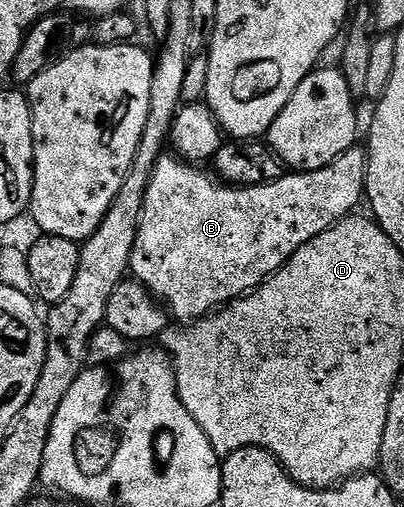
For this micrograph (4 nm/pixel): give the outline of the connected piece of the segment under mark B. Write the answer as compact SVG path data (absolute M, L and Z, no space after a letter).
M349 147L324 169L288 173L272 185L259 187L232 187L201 166L163 154L148 181L148 193L144 193L129 274L150 290L175 320L204 319L232 300L241 299L275 275L296 249L359 210L358 202L363 202L366 193L366 151L360 148Z

